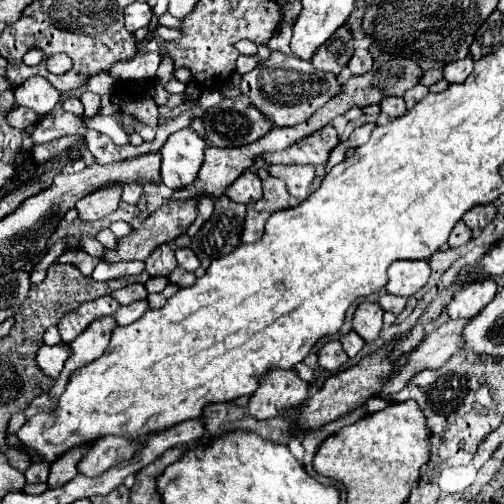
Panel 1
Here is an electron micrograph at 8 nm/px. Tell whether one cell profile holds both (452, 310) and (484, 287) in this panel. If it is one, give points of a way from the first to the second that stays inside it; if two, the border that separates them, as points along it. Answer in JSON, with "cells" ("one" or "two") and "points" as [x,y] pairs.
{"cells":"one","points":[[470,299]]}

